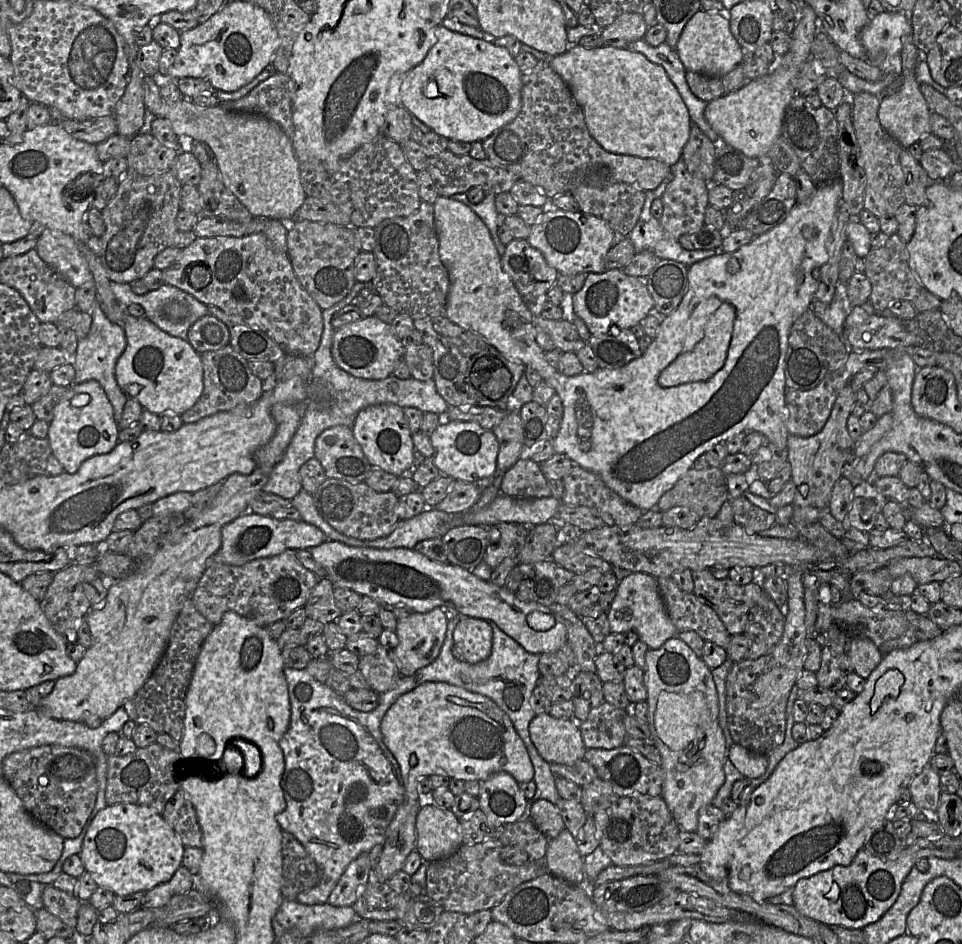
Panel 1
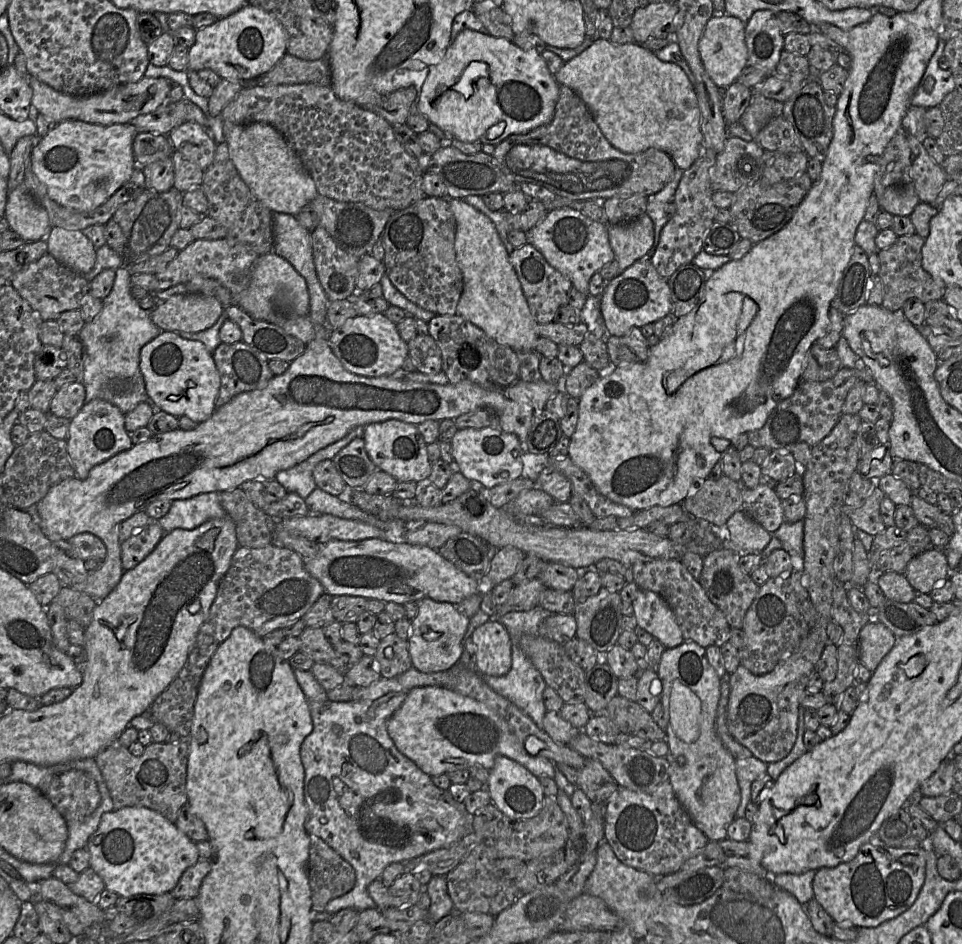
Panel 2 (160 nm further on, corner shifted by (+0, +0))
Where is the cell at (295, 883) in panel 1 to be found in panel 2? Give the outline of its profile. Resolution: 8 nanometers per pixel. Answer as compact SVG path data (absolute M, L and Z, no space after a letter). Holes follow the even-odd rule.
M310 835L307 876L314 913L326 911L326 905L330 900L348 893L356 882L353 867L314 835Z

